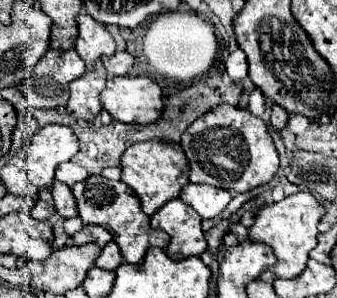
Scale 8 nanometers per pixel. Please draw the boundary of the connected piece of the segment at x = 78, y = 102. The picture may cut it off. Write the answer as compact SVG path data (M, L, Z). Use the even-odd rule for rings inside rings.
M87 71L83 73L79 79L71 81L69 87L69 101L67 101L67 113L73 117L81 117L85 121L91 121L93 117L99 115L101 101L99 101L99 93L105 87L105 71Z

